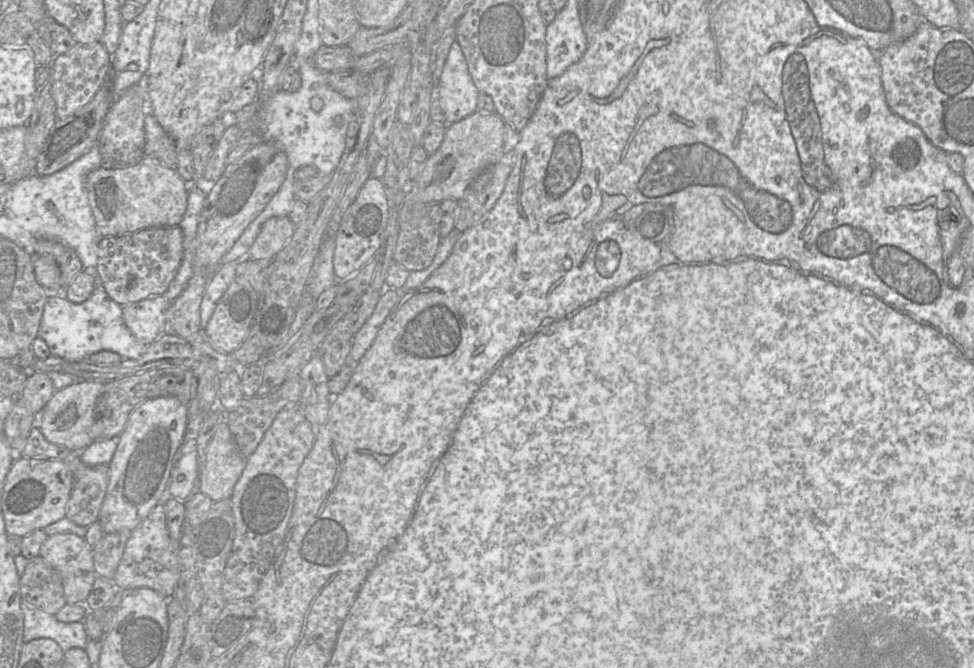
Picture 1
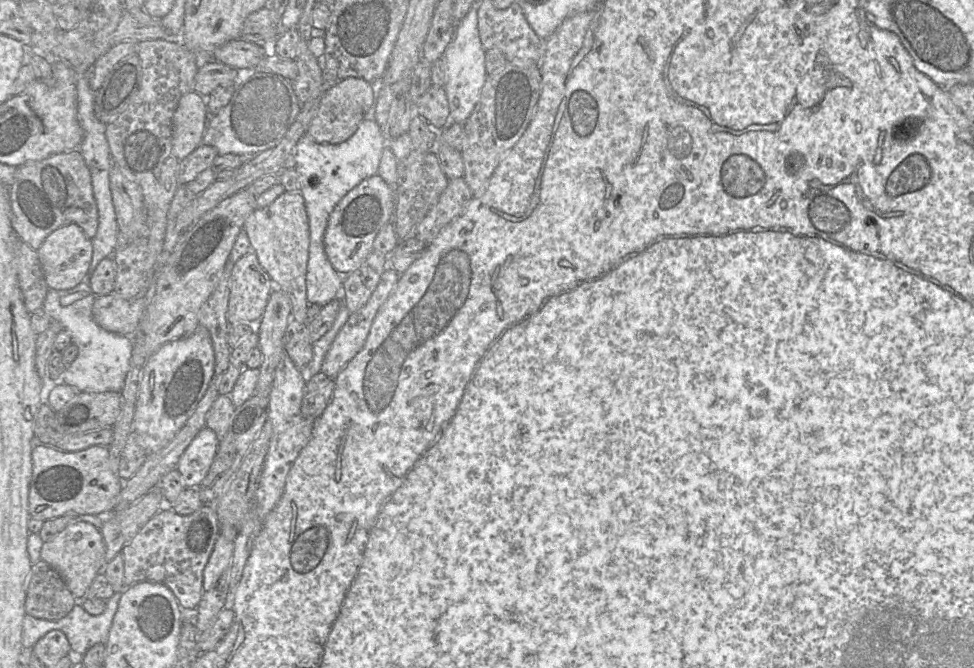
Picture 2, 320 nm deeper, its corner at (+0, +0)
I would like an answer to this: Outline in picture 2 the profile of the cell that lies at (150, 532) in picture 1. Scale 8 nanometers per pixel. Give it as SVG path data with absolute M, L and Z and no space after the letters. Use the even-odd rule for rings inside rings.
M204 504L199 510L186 516L176 514L165 505L121 551L124 562L124 588L142 581L161 583L171 590L185 613L194 612L202 597L203 571L218 537L219 521L213 505Z

